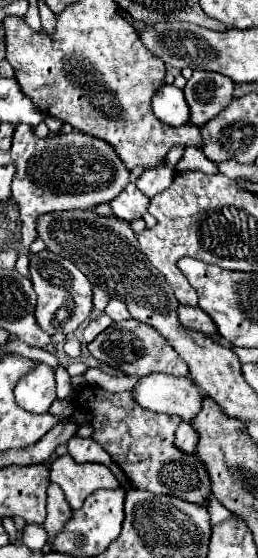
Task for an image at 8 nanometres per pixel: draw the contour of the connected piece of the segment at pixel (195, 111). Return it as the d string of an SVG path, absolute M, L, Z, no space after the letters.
M194 72L184 88L190 106L190 124L204 126L218 116L234 98L234 82L218 72Z

